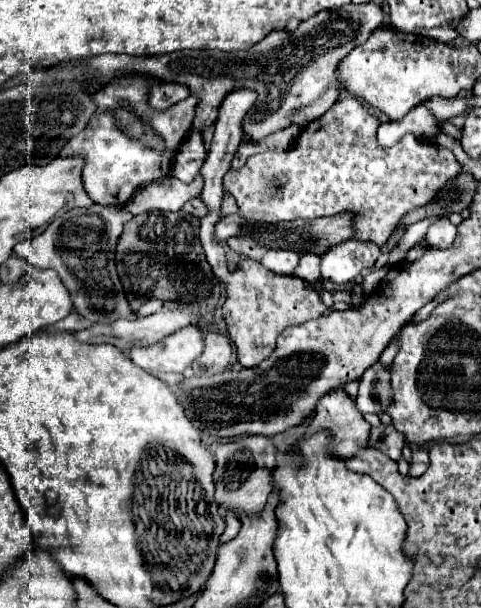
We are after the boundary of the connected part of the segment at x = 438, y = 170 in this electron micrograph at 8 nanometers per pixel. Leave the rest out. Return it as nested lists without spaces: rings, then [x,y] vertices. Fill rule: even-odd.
[[[344,97],[320,119],[306,125],[290,151],[258,153],[242,169],[228,171],[224,189],[236,199],[240,215],[216,223],[216,241],[238,235],[240,219],[278,223],[354,213],[356,237],[382,247],[402,215],[428,205],[440,187],[458,175],[460,165],[450,149],[420,141],[414,135],[406,135],[398,145],[384,149],[376,143],[378,125],[380,121],[358,99]]]

